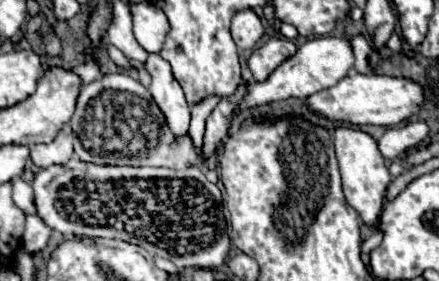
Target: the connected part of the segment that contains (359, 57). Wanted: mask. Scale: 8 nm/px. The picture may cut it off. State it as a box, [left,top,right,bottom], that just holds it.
[351,35,373,73]

